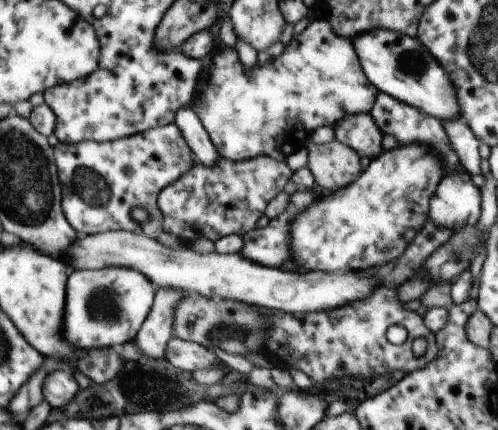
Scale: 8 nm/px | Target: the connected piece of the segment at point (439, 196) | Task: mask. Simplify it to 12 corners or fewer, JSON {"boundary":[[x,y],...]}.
{"boundary":[[464,166],[444,175],[429,202],[442,228],[475,226],[481,192]]}

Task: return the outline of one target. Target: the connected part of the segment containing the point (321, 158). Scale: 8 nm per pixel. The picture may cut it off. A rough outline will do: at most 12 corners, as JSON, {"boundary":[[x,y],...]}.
{"boundary":[[336,139],[302,144],[322,193],[352,184],[365,160]]}

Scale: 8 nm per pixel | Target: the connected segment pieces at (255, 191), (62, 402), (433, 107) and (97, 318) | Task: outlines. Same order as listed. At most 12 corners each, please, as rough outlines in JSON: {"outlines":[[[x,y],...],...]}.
{"outlines":[[[271,155],[195,163],[158,194],[185,242],[243,237],[293,171]],[[70,371],[46,376],[43,395],[52,408],[81,391]],[[376,28],[352,38],[379,92],[438,120],[456,90],[417,39]],[[70,270],[62,338],[134,341],[158,289],[138,270]]]}

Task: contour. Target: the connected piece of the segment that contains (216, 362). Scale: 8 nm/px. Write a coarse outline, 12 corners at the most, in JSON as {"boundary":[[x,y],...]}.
{"boundary":[[176,336],[165,358],[184,372],[232,370],[210,349]]}

